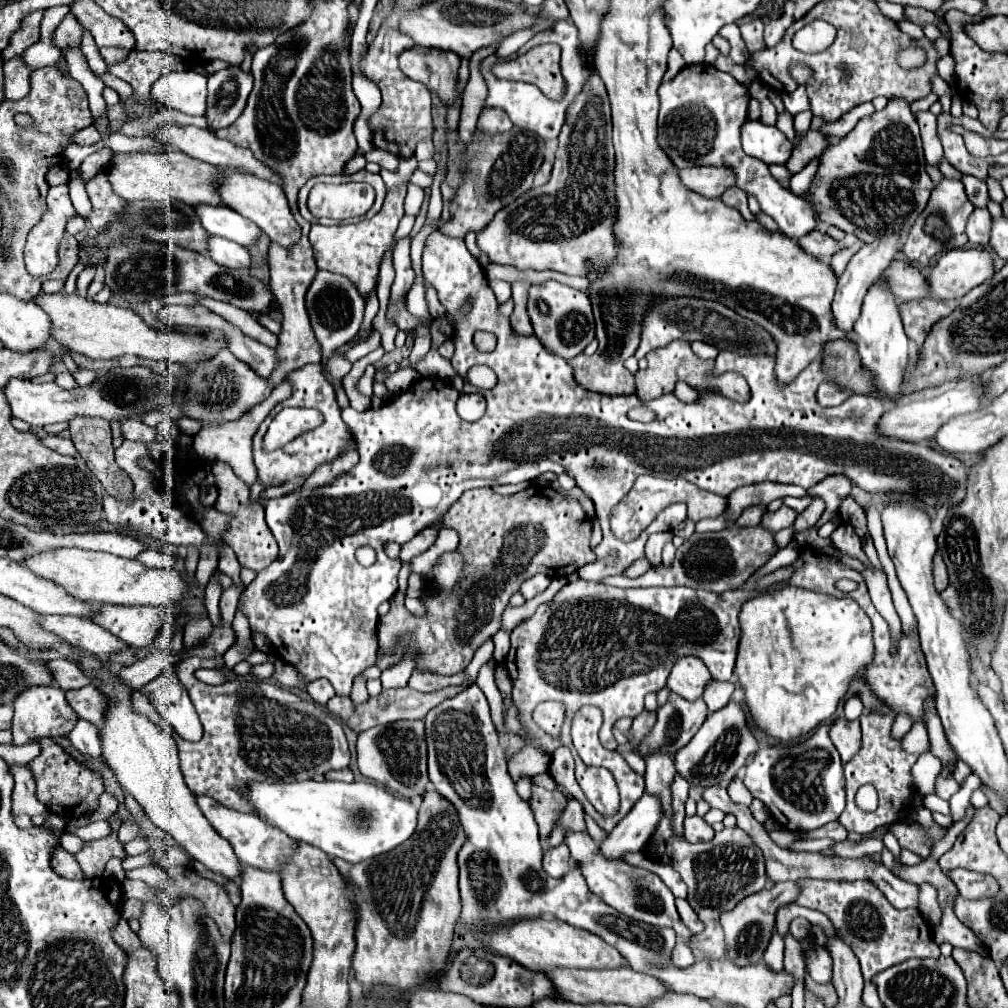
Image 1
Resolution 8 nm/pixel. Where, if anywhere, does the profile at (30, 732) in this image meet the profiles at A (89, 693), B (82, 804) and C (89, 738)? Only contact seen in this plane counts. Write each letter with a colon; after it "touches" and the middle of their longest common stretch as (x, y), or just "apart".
A: touches (70, 705)
B: touches (45, 737)
C: touches (74, 727)

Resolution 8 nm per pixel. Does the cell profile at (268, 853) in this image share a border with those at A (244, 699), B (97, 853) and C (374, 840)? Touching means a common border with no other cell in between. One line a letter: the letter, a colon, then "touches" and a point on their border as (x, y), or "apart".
A: touches (223, 804)
B: apart
C: touches (274, 826)

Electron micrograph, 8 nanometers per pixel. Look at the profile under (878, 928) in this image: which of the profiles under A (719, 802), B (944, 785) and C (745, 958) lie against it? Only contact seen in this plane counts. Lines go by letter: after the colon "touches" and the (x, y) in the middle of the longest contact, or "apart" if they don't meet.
A: touches (861, 880)
B: apart
C: touches (800, 891)

